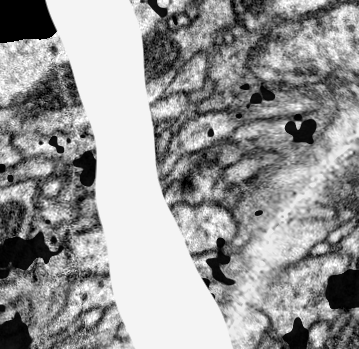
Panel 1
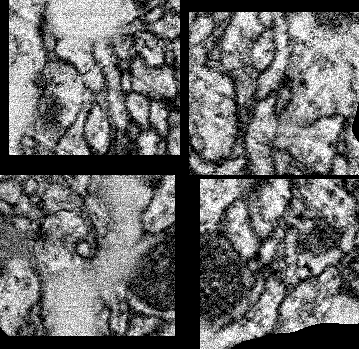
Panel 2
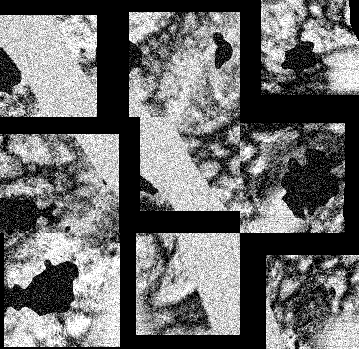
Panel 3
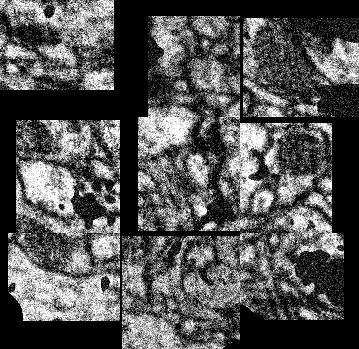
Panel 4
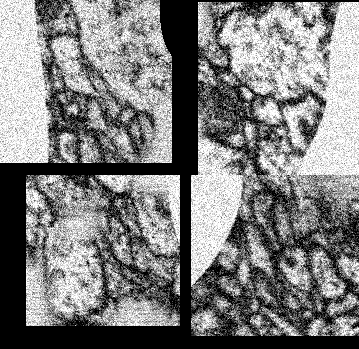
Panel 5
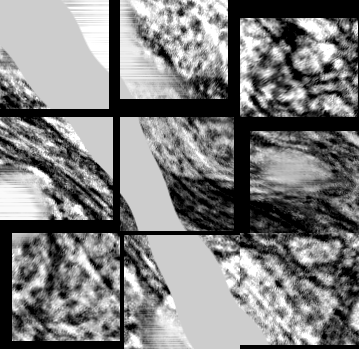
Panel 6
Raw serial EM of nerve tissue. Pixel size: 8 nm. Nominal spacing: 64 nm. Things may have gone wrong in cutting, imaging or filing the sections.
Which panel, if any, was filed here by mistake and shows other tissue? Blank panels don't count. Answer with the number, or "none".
6

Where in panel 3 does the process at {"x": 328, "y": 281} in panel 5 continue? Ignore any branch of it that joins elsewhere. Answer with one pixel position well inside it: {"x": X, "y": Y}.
{"x": 320, "y": 36}

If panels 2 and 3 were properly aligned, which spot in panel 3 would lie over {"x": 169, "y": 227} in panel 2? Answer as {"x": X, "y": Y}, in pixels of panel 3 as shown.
{"x": 242, "y": 186}

